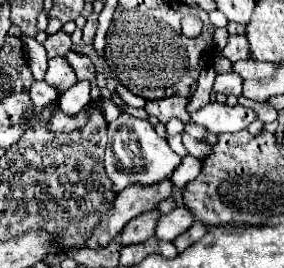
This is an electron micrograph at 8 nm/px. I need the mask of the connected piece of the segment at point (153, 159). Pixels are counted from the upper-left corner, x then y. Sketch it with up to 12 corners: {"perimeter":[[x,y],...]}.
{"perimeter":[[148,120],[108,124],[112,192],[168,180],[182,158]]}

